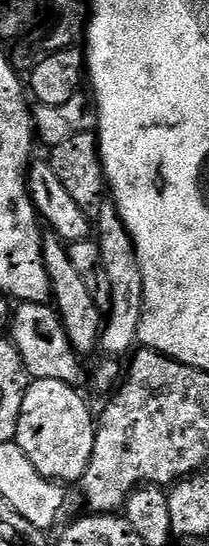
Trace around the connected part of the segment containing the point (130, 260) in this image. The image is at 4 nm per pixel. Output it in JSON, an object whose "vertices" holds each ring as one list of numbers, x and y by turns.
{"vertices":[[106,205,95,217,95,241,103,253,103,269,107,269,107,281,111,281,111,309,101,329,99,347,102,352,105,350,111,354,108,355,111,357,128,356,139,343,137,334,145,308,145,294,143,273,139,269,139,257,135,253,133,238,116,207]]}

